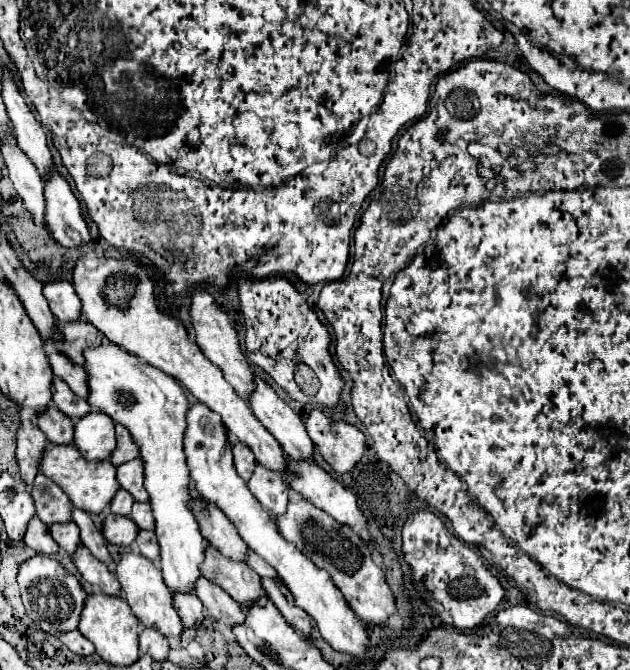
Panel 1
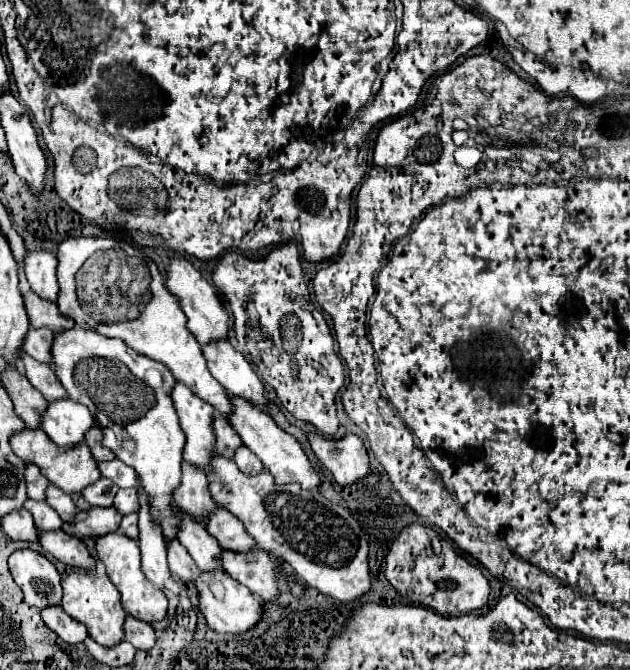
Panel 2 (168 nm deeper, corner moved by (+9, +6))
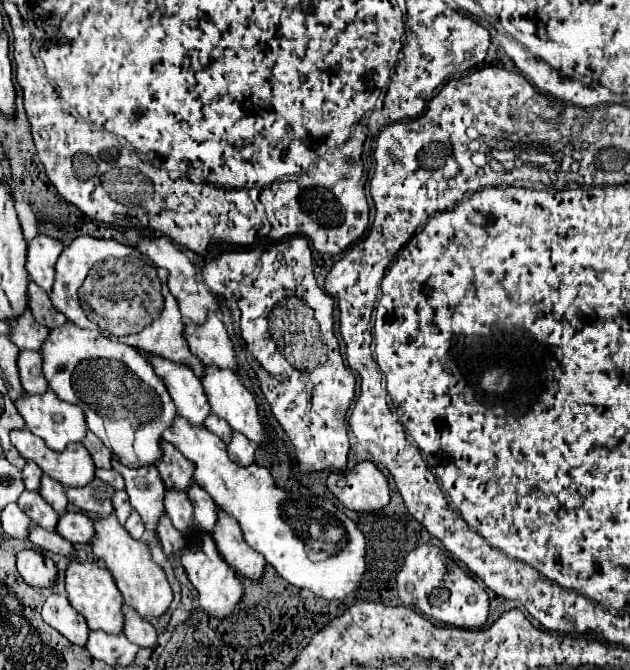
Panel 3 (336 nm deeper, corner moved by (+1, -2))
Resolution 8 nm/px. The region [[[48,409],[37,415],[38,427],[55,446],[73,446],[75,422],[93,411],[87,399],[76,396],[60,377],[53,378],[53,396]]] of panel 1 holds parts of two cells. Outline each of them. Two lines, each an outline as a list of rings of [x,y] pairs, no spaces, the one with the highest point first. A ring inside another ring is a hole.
[[[60,377],[53,378],[52,401],[53,406],[56,406],[60,412],[66,414],[73,422],[77,422],[80,418],[93,411],[87,399],[76,396],[69,389],[68,384]]]
[[[53,403],[48,409],[37,415],[38,427],[45,434],[46,439],[55,446],[73,446],[73,427],[75,422],[66,414],[60,412]]]

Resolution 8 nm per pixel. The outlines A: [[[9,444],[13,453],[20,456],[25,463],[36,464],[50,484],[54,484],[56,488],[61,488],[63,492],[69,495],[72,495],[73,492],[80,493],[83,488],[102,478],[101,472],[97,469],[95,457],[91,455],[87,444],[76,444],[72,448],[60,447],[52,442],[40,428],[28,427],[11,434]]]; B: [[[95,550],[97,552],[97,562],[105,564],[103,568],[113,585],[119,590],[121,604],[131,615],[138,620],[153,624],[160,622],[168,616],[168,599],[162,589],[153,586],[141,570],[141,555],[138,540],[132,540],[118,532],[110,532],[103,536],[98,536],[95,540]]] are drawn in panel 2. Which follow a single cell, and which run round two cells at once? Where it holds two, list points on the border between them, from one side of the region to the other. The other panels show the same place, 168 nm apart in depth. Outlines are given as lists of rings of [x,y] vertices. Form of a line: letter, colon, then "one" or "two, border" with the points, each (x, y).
A: one
B: one

